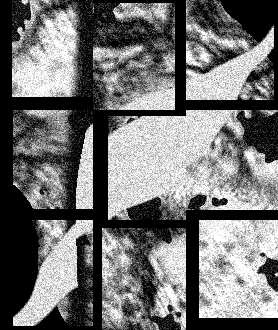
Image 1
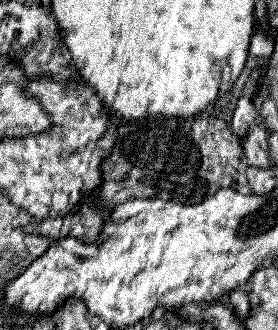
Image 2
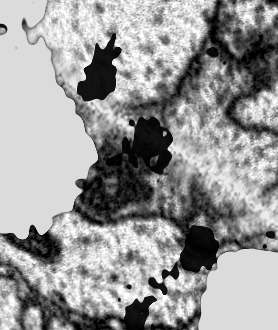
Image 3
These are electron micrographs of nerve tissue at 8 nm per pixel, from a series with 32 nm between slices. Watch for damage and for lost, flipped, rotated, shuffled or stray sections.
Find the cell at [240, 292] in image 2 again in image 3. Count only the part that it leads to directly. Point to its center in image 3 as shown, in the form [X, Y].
[34, 326]

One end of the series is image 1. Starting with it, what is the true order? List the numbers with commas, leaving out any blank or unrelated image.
1, 3, 2

